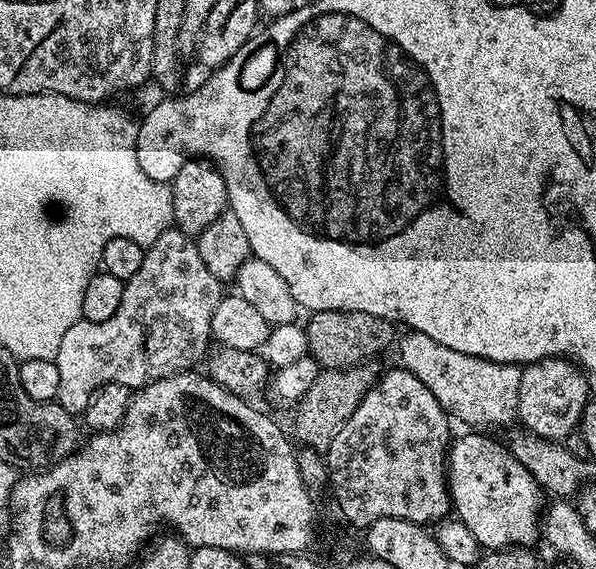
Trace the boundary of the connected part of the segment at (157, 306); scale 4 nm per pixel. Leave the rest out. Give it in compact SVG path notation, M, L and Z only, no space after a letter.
M168 229L161 233L161 237L157 237L157 241L153 241L153 245L144 250L141 269L137 269L137 273L133 273L133 277L124 282L117 313L113 313L109 321L80 321L69 325L65 337L61 337L61 349L57 349L54 357L61 380L57 385L59 404L71 415L79 417L85 405L89 405L93 392L106 383L120 383L138 389L146 383L164 379L167 375L175 375L188 365L195 365L199 358L204 358L208 350L207 343L212 342L213 309L217 309L217 301L224 297L223 287L220 279L209 273L205 261L201 261L198 242L192 236L178 229Z

